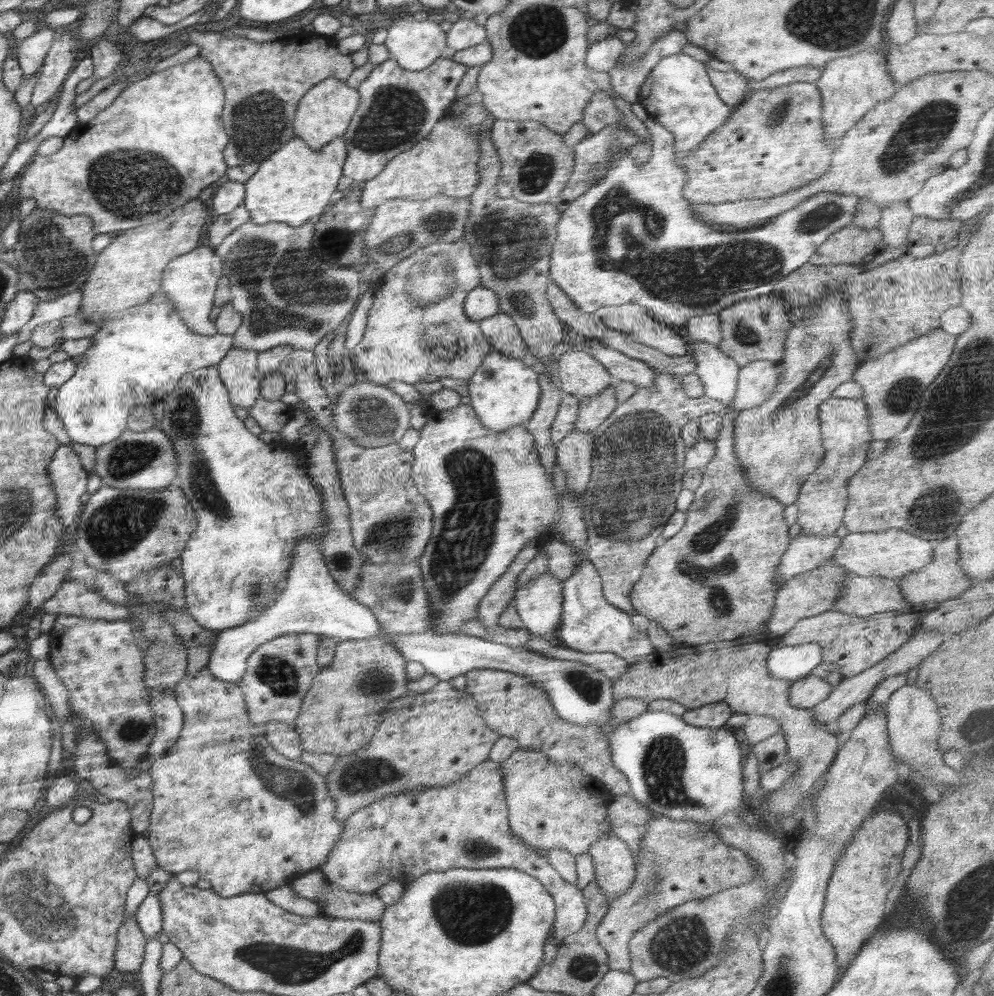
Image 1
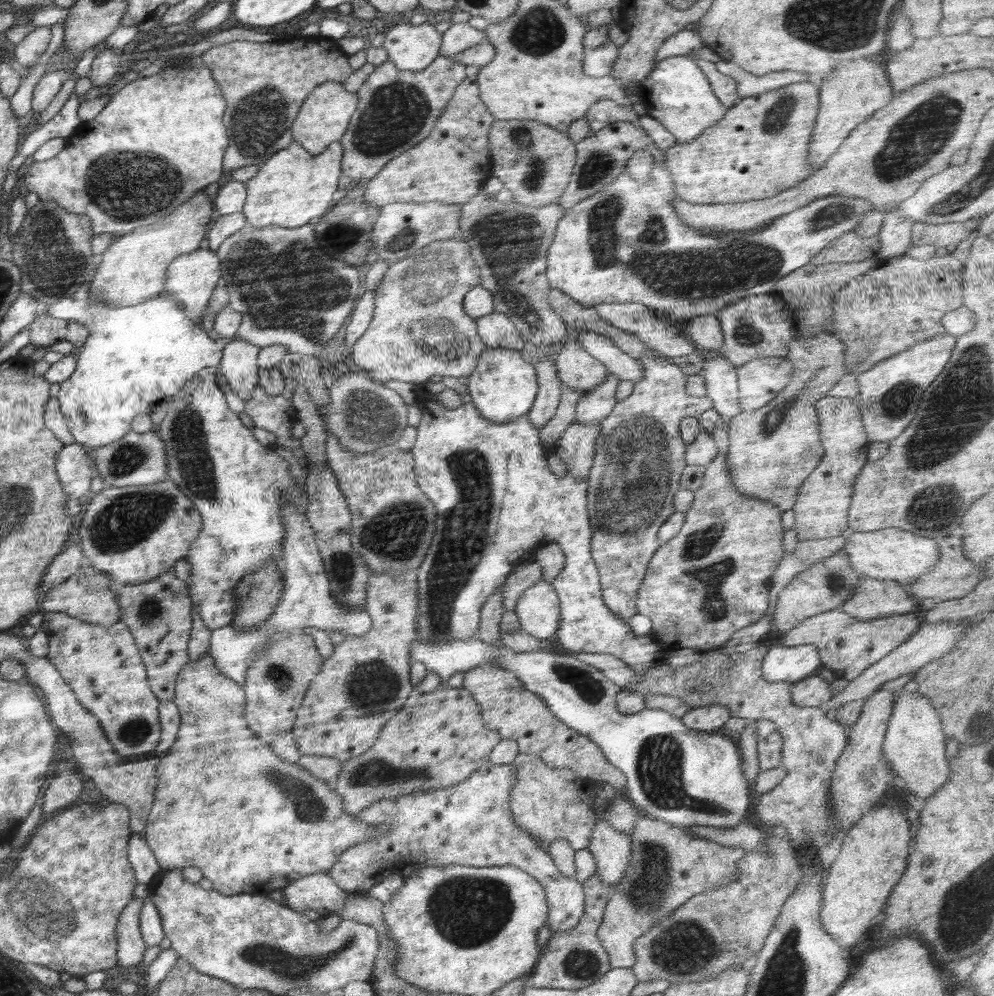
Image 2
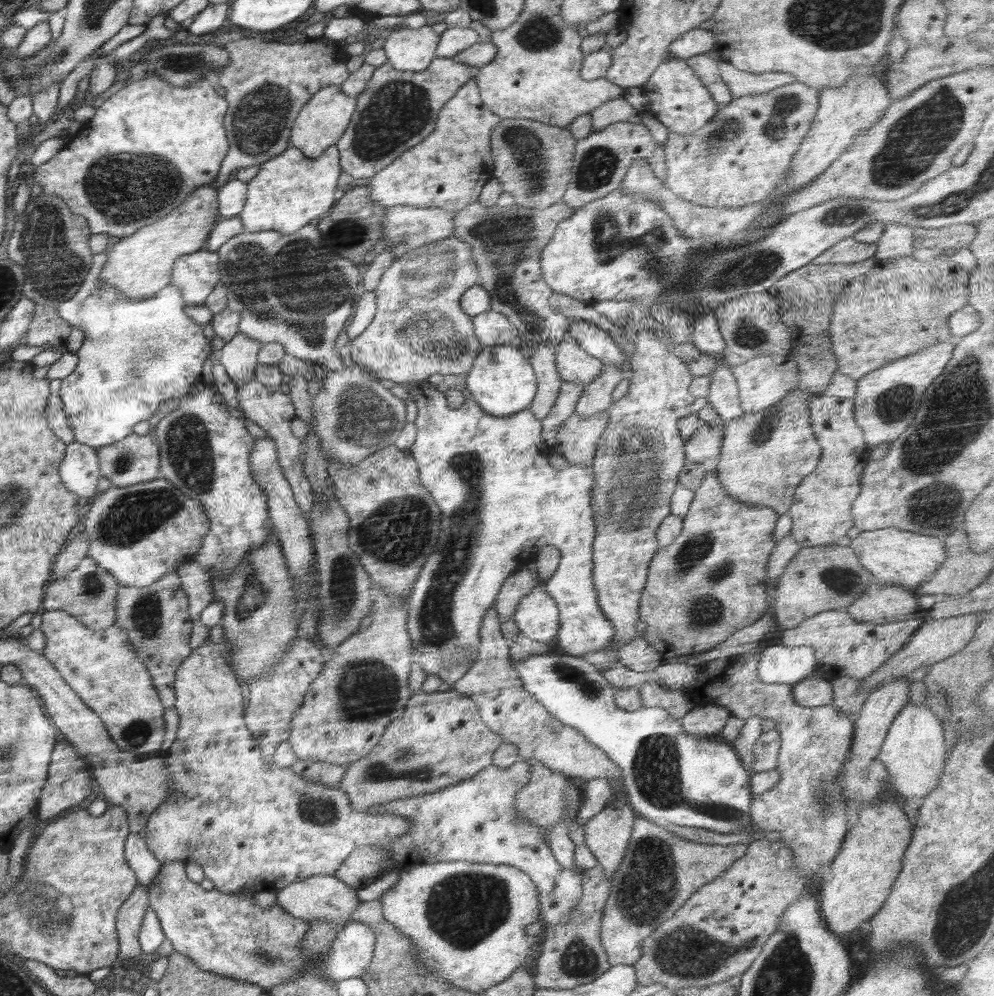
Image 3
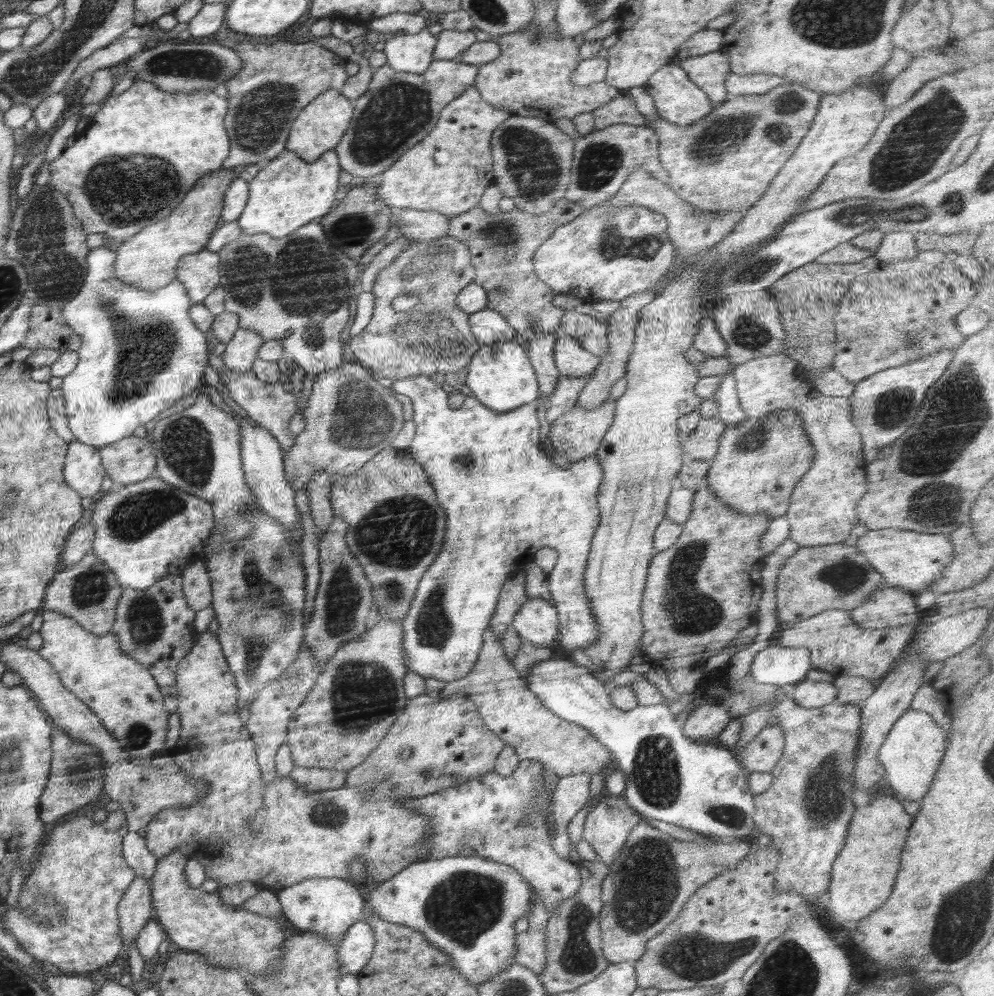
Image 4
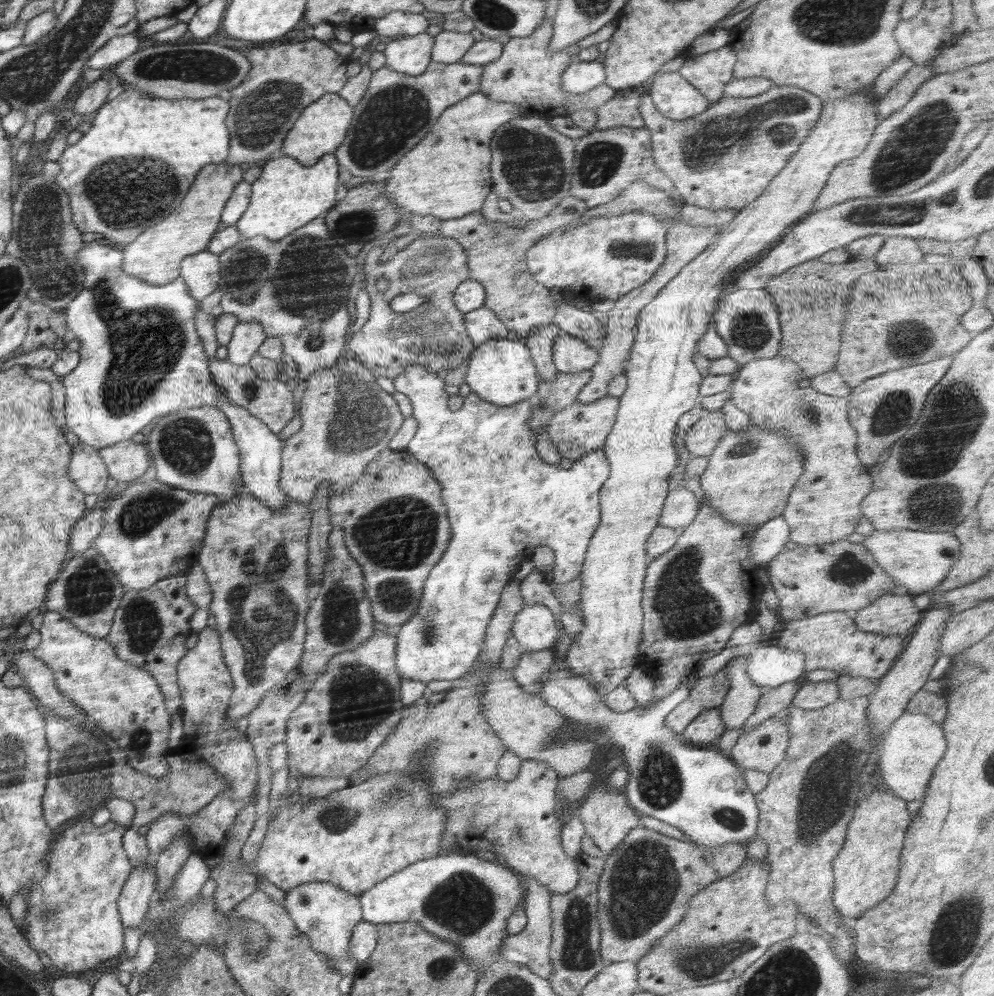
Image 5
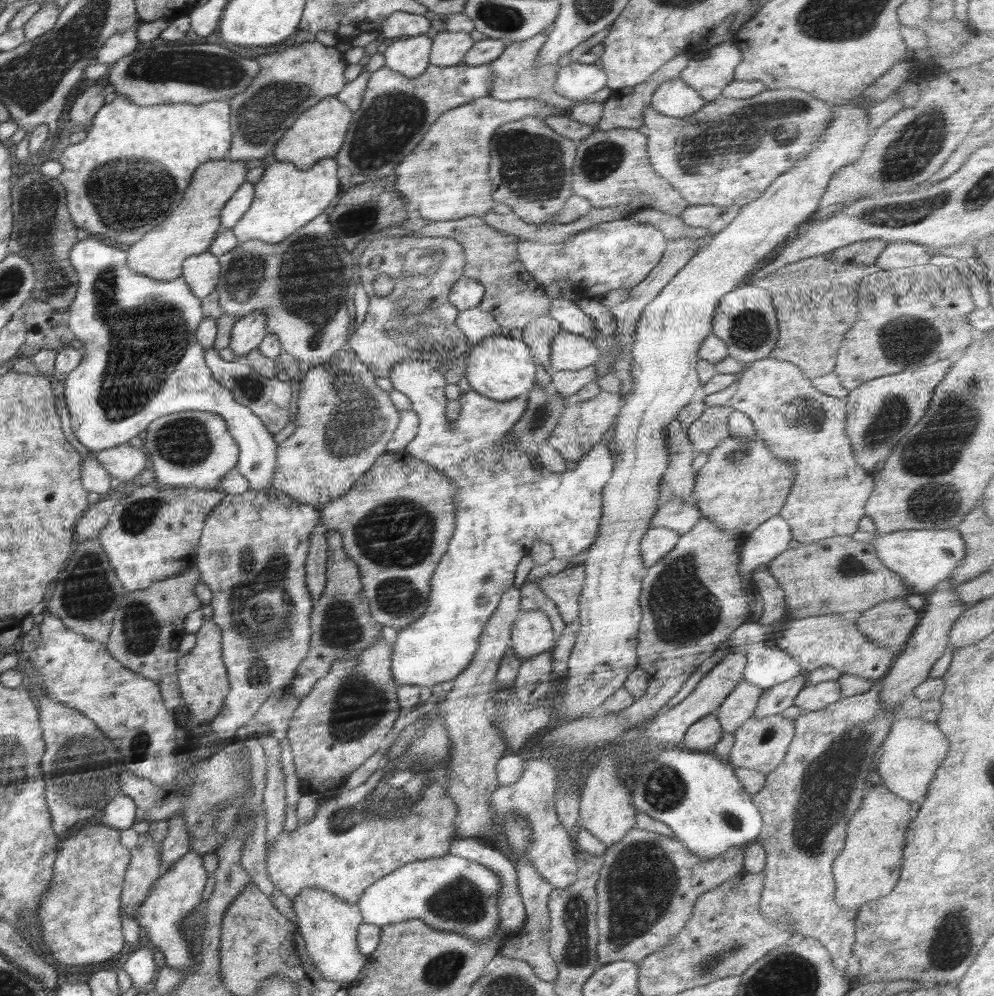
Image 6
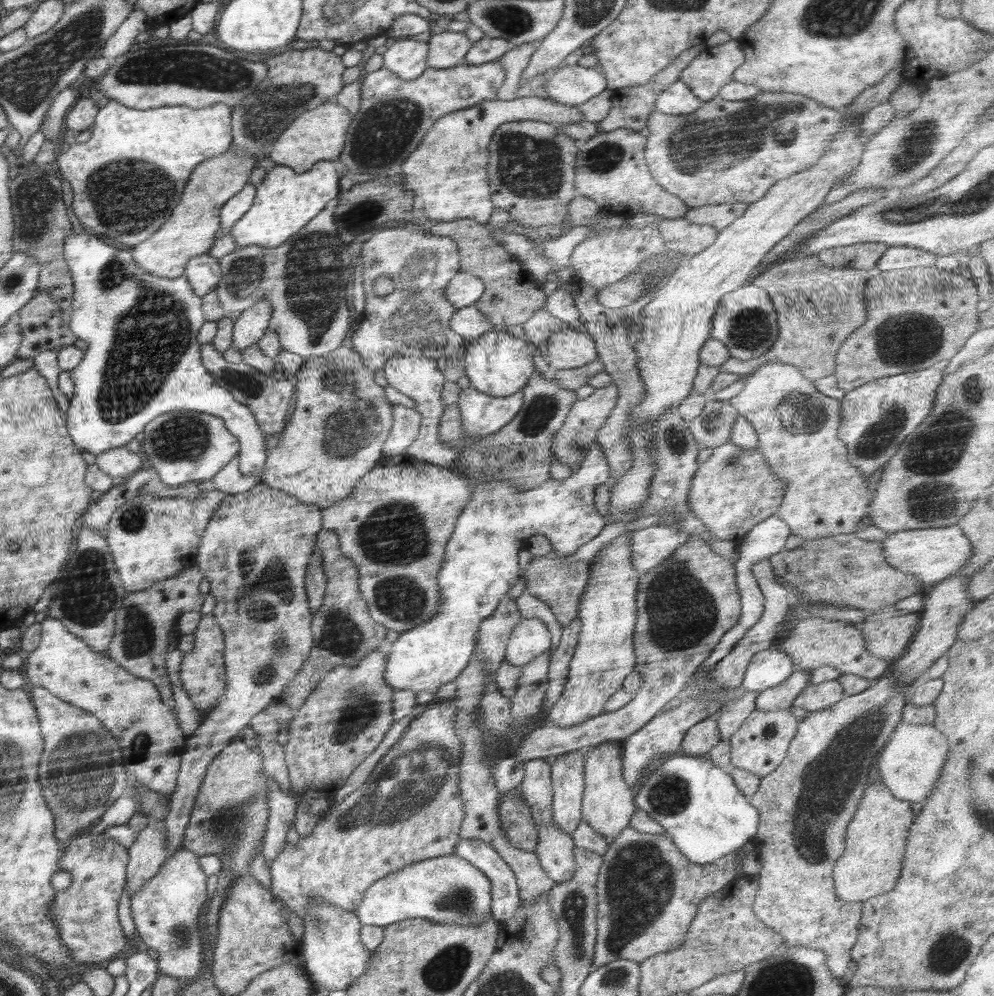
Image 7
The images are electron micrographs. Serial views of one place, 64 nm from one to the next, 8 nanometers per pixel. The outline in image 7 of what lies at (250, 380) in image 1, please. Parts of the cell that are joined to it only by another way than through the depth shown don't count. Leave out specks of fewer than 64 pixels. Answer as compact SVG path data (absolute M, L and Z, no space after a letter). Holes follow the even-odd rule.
M266 299L255 302L249 309L243 310L233 326L232 348L242 352L256 344L269 328L271 314L272 307Z

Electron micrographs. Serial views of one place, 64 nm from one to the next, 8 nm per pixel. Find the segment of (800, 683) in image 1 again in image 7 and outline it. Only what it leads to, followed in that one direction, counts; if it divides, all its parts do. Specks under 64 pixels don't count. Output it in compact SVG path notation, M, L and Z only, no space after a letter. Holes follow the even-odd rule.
M838 679L827 680L827 682L806 687L792 702L791 706L816 712L832 706L842 698L844 698L842 685L838 682Z

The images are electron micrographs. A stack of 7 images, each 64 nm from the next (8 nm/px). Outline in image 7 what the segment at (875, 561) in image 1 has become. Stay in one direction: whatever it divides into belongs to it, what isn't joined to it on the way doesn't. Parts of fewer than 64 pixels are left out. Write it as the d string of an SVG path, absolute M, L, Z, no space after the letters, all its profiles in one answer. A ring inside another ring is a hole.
M946 526L946 528L927 528L920 530L902 530L889 534L882 541L884 560L886 564L896 570L902 570L914 576L920 582L920 588L936 586L942 580L954 575L968 563L972 546L968 538L962 534L960 526Z

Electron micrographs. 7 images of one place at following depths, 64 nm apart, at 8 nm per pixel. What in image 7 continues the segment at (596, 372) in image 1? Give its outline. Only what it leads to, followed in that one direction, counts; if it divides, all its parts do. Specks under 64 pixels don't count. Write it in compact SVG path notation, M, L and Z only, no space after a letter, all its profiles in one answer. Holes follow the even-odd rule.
M562 328L547 340L546 361L553 373L598 360L594 339L584 331Z

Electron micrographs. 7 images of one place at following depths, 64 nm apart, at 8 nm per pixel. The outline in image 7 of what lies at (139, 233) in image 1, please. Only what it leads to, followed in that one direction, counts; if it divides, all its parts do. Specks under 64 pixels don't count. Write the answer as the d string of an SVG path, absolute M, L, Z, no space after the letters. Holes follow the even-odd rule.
M231 145L226 153L206 159L194 168L189 176L180 198L180 204L172 212L166 224L150 238L141 242L142 246L133 246L133 262L145 268L149 273L164 278L178 278L183 275L185 266L191 258L206 254L220 234L220 210L243 186L248 184L254 170L257 156L236 154Z

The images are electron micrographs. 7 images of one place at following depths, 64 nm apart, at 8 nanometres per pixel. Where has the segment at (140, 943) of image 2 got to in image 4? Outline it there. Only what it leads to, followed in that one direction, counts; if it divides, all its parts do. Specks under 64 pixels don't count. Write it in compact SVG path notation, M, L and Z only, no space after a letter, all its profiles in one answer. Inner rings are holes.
M138 877L130 884L118 909L121 915L121 935L127 950L136 945L141 930L150 919L154 909L150 880Z

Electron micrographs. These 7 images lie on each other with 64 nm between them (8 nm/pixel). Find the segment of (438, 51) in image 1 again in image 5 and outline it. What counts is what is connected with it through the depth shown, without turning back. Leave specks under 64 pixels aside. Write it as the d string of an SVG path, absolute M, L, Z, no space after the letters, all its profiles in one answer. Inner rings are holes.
M426 31L416 36L392 40L384 48L385 64L398 73L419 76L431 63L431 50L435 38Z

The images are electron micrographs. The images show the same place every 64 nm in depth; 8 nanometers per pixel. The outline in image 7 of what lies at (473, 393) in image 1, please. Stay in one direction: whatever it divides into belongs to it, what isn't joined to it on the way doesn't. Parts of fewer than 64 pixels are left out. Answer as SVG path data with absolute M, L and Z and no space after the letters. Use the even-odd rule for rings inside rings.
M494 328L467 343L465 374L472 387L493 397L507 397L521 392L534 368L532 346L523 338L514 337L506 329Z

